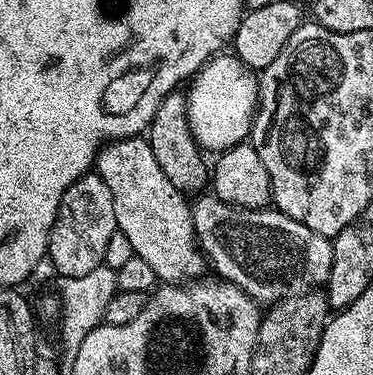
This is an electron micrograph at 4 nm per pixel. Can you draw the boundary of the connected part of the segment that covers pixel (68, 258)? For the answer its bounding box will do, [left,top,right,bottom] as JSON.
[47,174,116,278]

